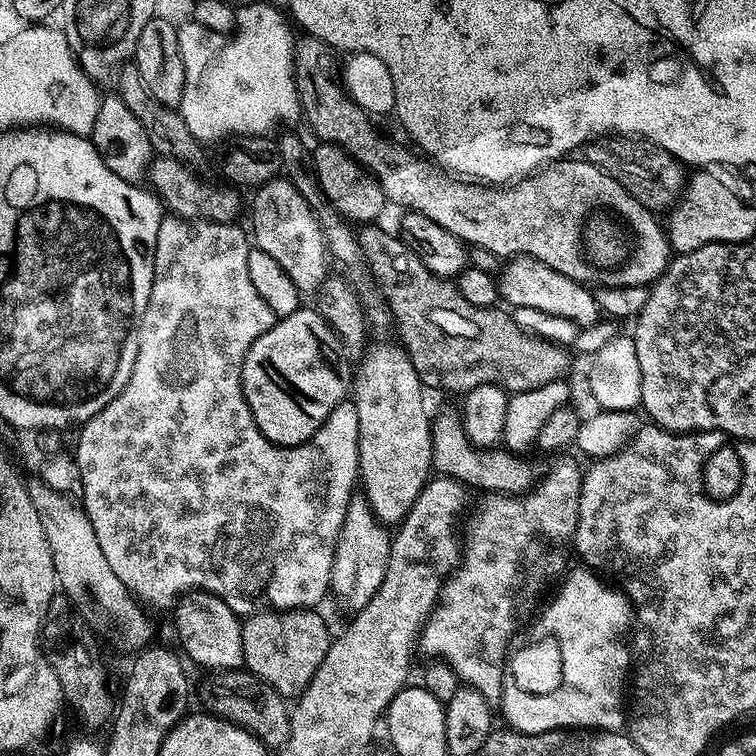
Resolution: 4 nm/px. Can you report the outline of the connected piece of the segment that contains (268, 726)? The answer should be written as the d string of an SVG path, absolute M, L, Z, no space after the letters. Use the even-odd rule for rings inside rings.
M243 667L212 670L205 676L208 677L200 684L200 700L205 704L201 705L211 715L221 716L231 724L247 729L259 737L269 749L278 750L282 747L290 732L292 721L285 697L279 696L269 684L262 682L254 673Z

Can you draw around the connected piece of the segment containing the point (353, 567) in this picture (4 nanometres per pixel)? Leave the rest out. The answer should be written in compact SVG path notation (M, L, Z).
M363 494L353 495L348 503L346 518L342 522L342 530L338 534L330 585L331 591L337 592L352 610L364 608L366 602L374 598L378 586L382 586L391 545L389 529L372 512L367 497Z

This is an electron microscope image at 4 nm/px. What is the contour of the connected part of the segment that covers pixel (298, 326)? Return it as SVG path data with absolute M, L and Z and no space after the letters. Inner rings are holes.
M301 306L294 314L277 319L244 359L242 386L244 397L256 419L258 430L270 442L293 448L310 440L326 422L326 418L349 395L354 379L354 368L344 350L344 344L335 330L320 316L315 307Z

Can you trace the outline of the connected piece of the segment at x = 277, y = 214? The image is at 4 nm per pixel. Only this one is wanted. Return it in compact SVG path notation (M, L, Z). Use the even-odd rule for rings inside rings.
M287 178L264 181L252 196L252 228L255 247L266 250L288 274L302 294L315 293L326 277L326 245L324 233L312 212L312 207Z

